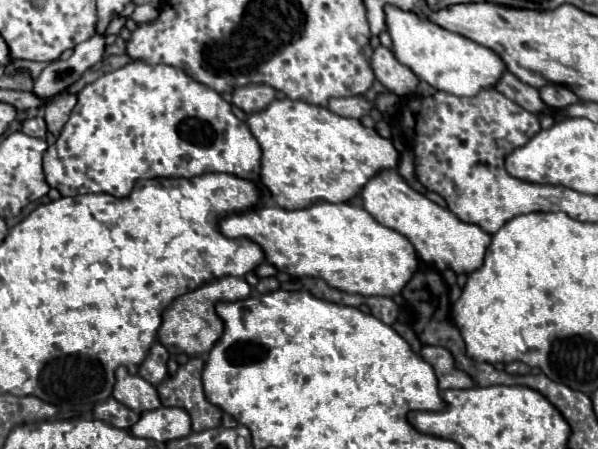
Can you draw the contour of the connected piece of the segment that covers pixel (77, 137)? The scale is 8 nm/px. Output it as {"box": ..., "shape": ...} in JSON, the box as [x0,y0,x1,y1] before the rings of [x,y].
{"box":[44,62,260,198],"shape":[[[130,62],[86,84],[78,92],[78,104],[74,106],[62,134],[44,154],[46,182],[62,196],[104,192],[124,198],[134,188],[134,180],[192,178],[206,172],[224,172],[258,182],[260,146],[250,134],[246,122],[234,116],[230,104],[218,92],[166,64],[152,66],[146,62]]]}

